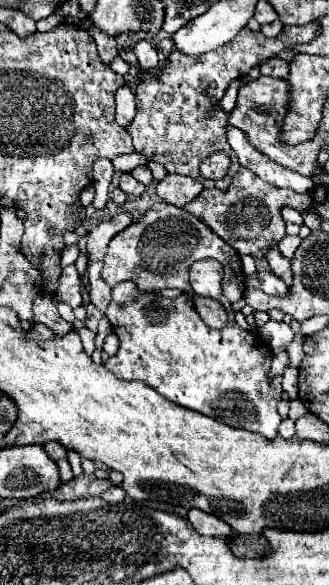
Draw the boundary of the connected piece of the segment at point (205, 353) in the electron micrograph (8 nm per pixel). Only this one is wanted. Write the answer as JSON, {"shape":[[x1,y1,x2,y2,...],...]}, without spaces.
{"shape":[[196,261,190,267,190,281,196,281,194,293,200,297,216,299,228,311,228,323,222,329,210,329,194,309,194,303,188,295,180,295,176,299,166,299,160,295,140,295,132,281,122,281,112,287,112,299,106,309,108,319,112,321,112,329,120,339,120,351,116,357,108,359,104,367,112,371,122,381,144,381,160,395,170,399,176,405,188,407,202,415,210,415,212,419,226,423,230,427,246,429,264,435,266,439,274,439,278,435,278,425,282,417,278,415,278,403,282,395,282,379,268,379,272,349,258,337,256,333,244,331,234,321,234,311,231,304,222,294,222,267,216,261]]}

